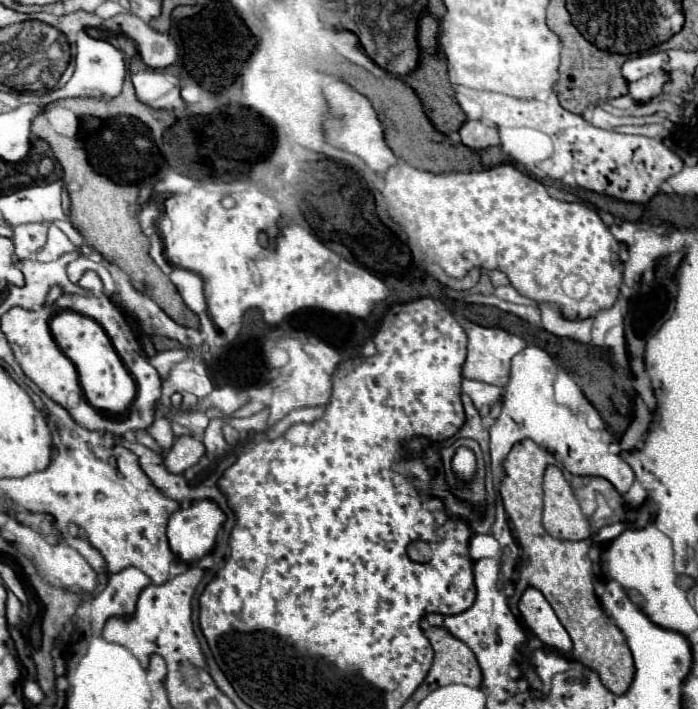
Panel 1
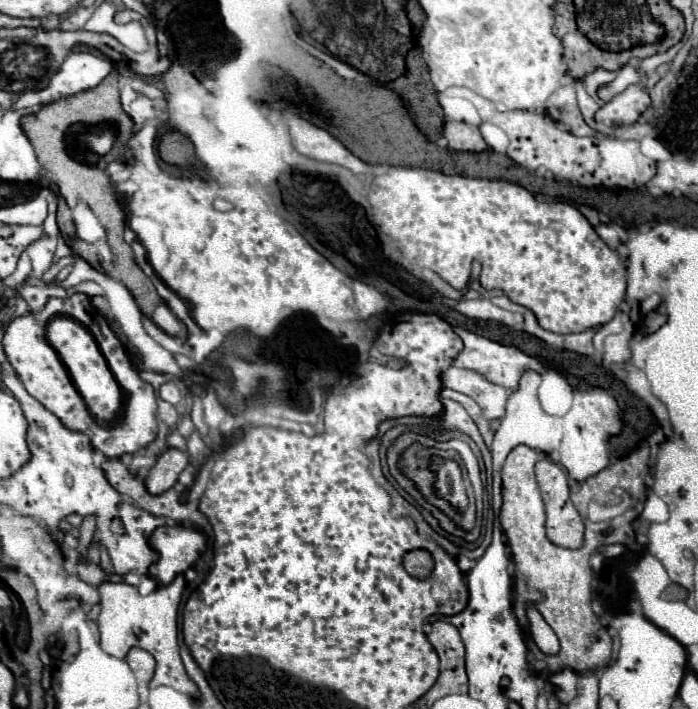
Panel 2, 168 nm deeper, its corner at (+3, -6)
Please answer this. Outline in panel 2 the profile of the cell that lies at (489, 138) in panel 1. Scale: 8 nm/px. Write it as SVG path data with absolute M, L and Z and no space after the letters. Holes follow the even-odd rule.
M447 120L443 126L443 136L447 138L447 142L453 150L469 150L469 152L487 150L487 144L485 144L479 128L465 124L465 122Z

